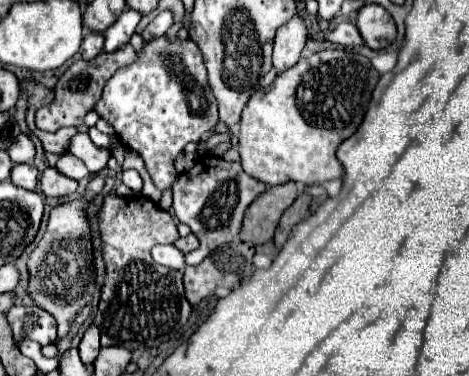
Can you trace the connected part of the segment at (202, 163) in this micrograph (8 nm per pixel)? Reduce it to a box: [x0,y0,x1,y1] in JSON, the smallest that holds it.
[173,158,267,264]

